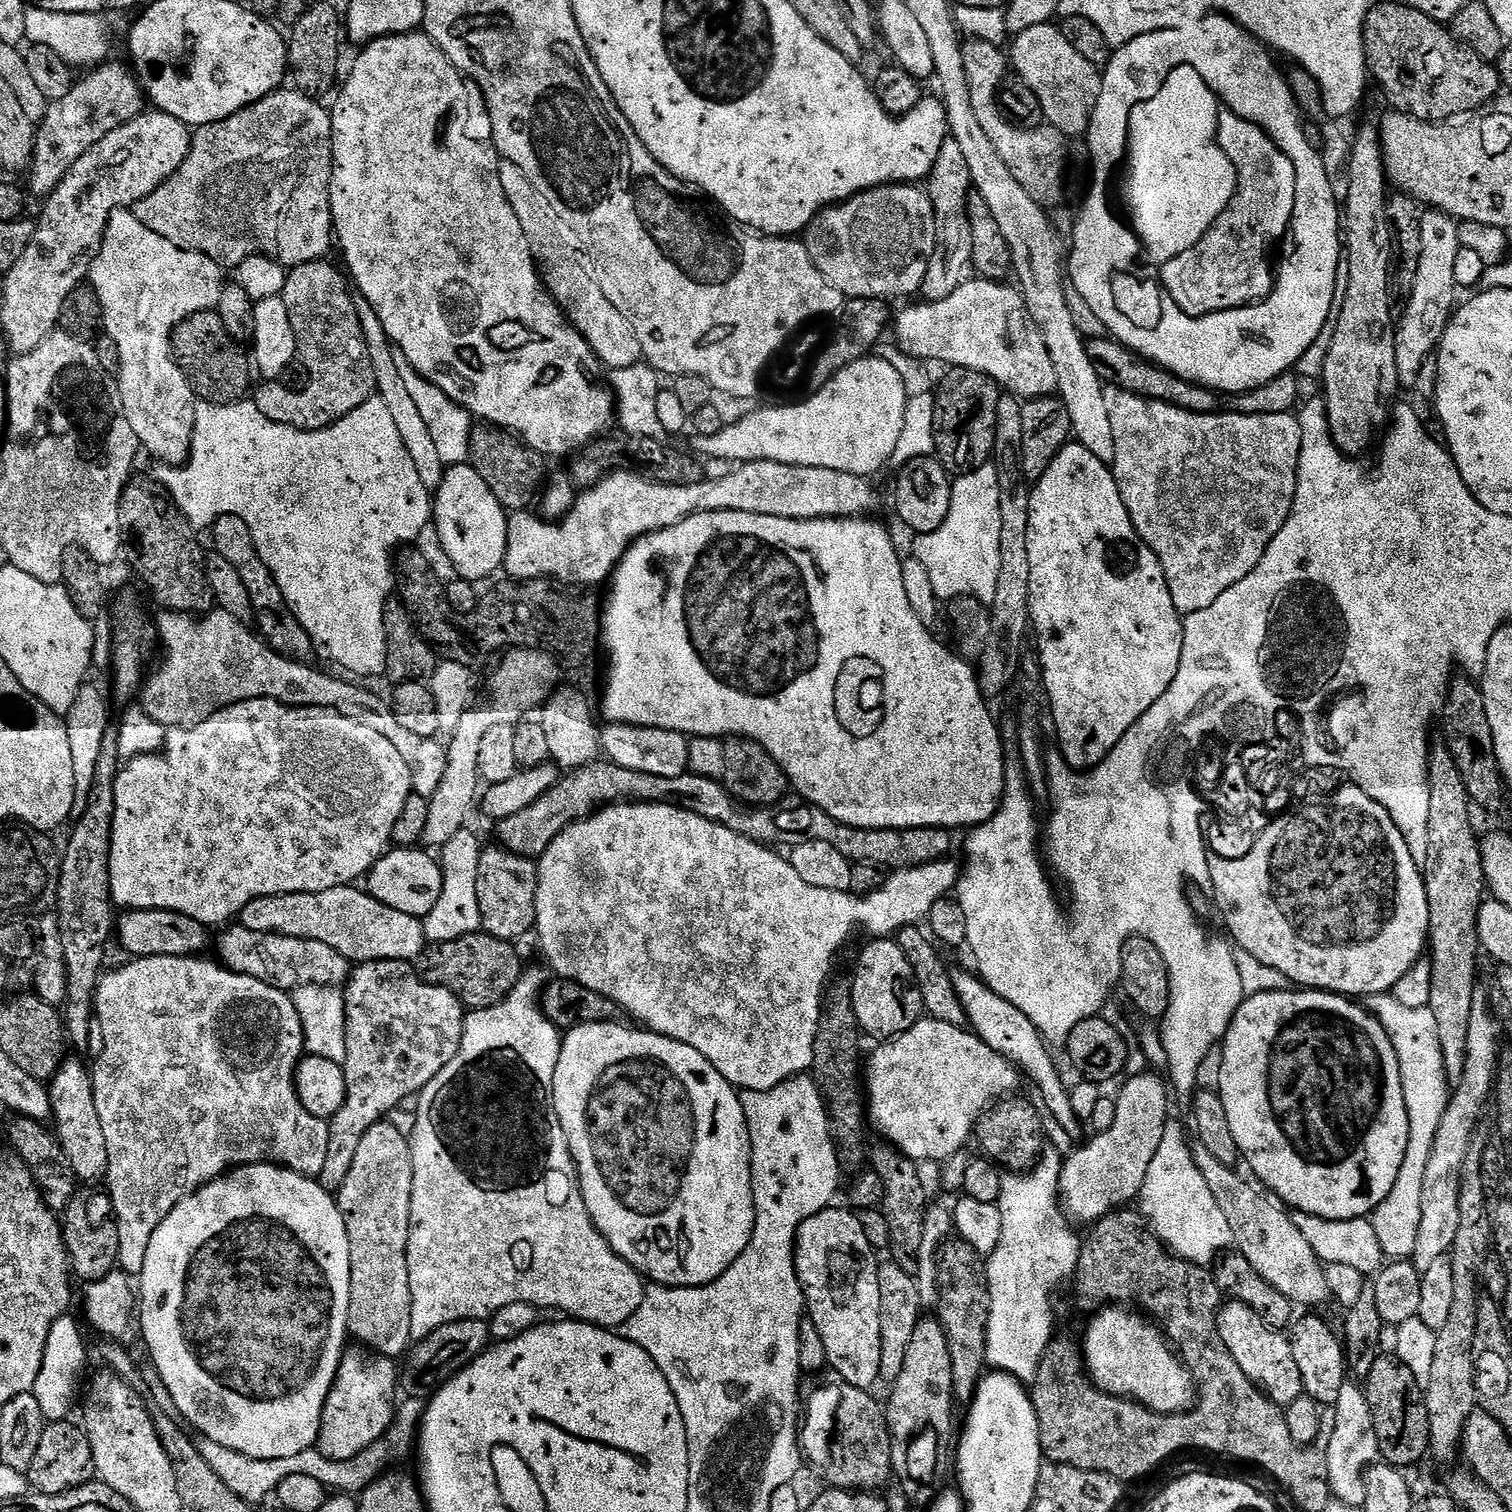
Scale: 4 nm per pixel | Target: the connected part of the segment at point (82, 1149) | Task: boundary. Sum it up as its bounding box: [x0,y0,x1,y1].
[46,1060,108,1186]

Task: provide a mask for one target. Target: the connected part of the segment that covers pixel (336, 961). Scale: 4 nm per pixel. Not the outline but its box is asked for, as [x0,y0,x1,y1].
[216,926,350,993]

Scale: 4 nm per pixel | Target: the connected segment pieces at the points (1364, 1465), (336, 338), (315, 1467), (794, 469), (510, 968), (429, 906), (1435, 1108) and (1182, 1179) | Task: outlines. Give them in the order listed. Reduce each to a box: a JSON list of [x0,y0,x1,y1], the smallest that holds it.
[[1327,1381,1380,1510],[280,259,376,432],[195,1396,426,1506],[504,460,876,586],[414,931,522,1009],[366,846,444,918],[1362,993,1450,1258],[1138,1131,1233,1266]]

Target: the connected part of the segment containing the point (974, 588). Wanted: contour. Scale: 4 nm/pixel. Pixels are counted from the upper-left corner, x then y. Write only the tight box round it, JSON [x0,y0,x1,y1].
[914,462,1002,605]

